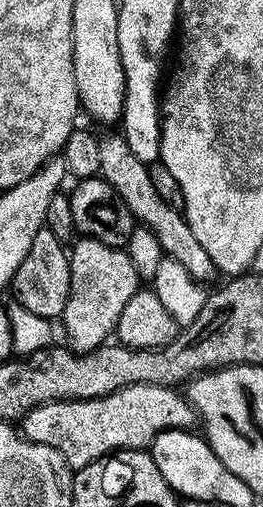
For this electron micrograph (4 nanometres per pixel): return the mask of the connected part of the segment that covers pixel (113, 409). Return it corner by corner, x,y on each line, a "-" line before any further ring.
127,384
124,388
115,390
103,398
53,400
50,404
33,408
22,416
19,421
19,431
31,442
59,450
59,454
63,454
70,468
74,470
85,468
92,460
108,456
110,452
148,449
155,437
167,431
168,428
192,429
195,424
195,409
182,393
180,396
177,392
180,391
173,386
164,388
158,384

